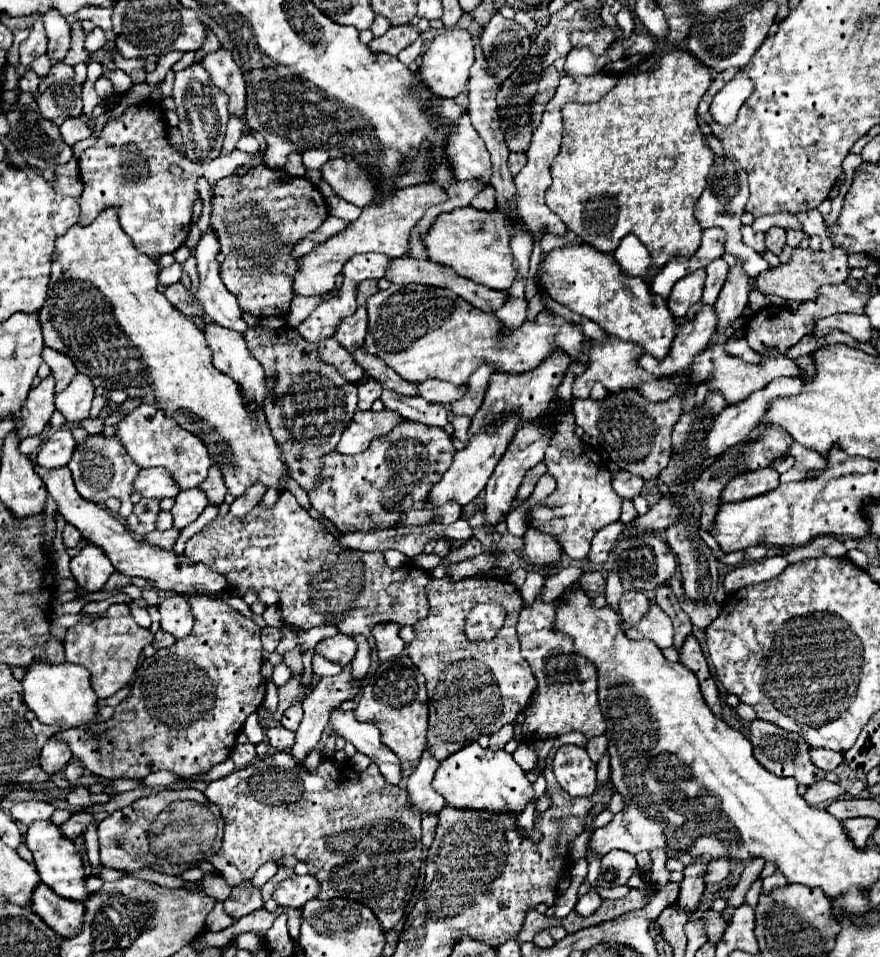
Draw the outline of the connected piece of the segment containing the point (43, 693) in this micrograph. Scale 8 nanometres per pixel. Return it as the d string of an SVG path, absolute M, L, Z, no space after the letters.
M32 664L22 680L24 702L38 716L40 722L50 726L90 728L98 718L98 696L90 686L90 672L76 664Z

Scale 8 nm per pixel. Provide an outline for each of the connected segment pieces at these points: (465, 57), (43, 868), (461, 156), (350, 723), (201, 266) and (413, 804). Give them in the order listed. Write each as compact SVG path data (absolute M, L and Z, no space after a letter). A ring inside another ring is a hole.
M452 28L452 30L442 30L428 46L428 50L422 54L422 64L420 64L420 76L426 86L446 98L456 98L460 92L466 90L468 84L468 70L474 64L474 40L468 30Z
M52 820L32 822L28 826L28 832L24 836L24 842L26 842L28 850L34 856L34 864L36 864L36 870L40 874L40 880L44 884L48 884L50 888L54 888L54 892L58 896L70 898L70 900L78 900L78 902L84 902L86 896L90 896L86 892L86 888L84 888L86 874L84 874L82 858L78 856L78 852L74 848L74 842L60 832L60 826L56 826Z
M464 112L462 120L456 124L454 136L450 136L450 164L454 164L454 172L458 172L458 180L480 180L488 184L492 178L492 162L490 152L484 146L484 140L470 124L468 112Z
M334 708L330 712L330 728L338 736L342 736L346 742L354 744L358 752L364 752L374 764L378 764L380 772L386 776L386 782L390 784L400 782L398 756L380 742L380 732L374 724L358 722L352 712Z
M208 228L194 250L198 274L200 274L200 284L194 298L204 308L204 314L210 316L214 322L244 334L248 324L242 318L242 310L238 308L236 298L226 290L226 286L220 280L220 274L218 274L220 266L216 262L218 252L220 252L218 240L212 228Z
M424 752L420 764L408 778L408 804L410 808L418 808L422 814L438 814L446 806L446 800L432 788L432 776L436 768L438 762L428 752Z

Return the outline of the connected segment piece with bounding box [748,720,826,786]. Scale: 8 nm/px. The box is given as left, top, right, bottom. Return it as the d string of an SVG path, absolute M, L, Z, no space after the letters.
M754 720L750 722L750 732L748 738L754 746L754 756L756 760L770 772L778 774L778 776L792 776L798 780L798 784L810 786L818 780L824 778L826 772L822 772L820 768L816 768L810 760L810 746L806 744L806 740L802 740L802 736L798 732L786 732L780 726L772 724L772 722L764 722L764 720Z

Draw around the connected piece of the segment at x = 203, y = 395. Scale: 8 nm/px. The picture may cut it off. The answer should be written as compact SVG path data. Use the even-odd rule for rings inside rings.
M116 208L102 210L88 226L74 224L66 234L56 238L48 284L50 294L38 312L44 344L70 356L78 372L88 376L94 386L124 390L128 392L128 398L140 398L142 404L154 404L164 410L168 418L174 418L180 428L198 436L206 444L210 460L220 468L226 488L234 498L242 496L258 482L282 492L284 486L280 480L290 478L290 474L286 462L280 460L282 448L270 432L264 410L258 408L256 412L250 412L242 388L230 376L214 368L202 330L198 330L188 316L176 310L166 296L156 290L156 274L156 262L150 256L140 254L122 230Z

